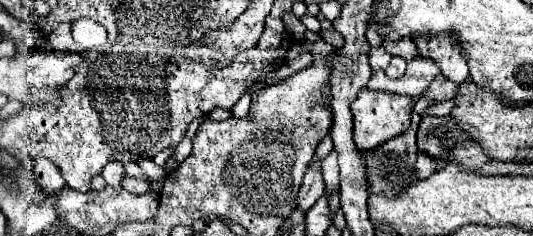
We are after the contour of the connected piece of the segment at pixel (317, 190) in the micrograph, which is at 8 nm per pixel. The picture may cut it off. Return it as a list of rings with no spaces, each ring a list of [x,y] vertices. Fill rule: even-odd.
[[[319,160],[319,162],[313,162],[311,168],[305,172],[303,186],[299,192],[299,208],[307,212],[323,194],[325,194],[325,180],[323,180],[323,168]]]

